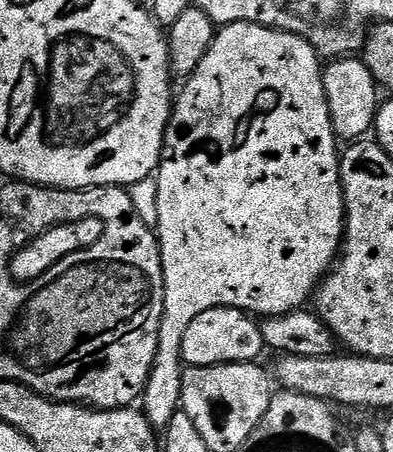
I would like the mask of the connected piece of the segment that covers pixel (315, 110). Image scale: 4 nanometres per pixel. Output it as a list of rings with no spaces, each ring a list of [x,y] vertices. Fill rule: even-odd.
[[[238,22],[232,26],[224,26],[218,31],[209,48],[205,52],[205,60],[186,79],[183,91],[178,91],[173,102],[171,119],[163,141],[163,159],[159,161],[157,177],[157,207],[160,217],[157,227],[159,251],[163,261],[163,279],[165,280],[165,304],[163,319],[159,329],[159,356],[143,390],[141,409],[151,425],[166,428],[169,420],[173,420],[176,410],[180,409],[183,400],[183,371],[185,363],[181,352],[181,340],[185,336],[185,328],[201,316],[201,312],[212,310],[218,306],[232,306],[235,310],[246,310],[252,316],[272,318],[278,314],[289,314],[294,310],[306,307],[312,301],[320,282],[327,277],[334,267],[335,259],[341,253],[343,232],[347,213],[343,207],[343,185],[339,175],[340,147],[333,132],[333,120],[329,116],[329,104],[325,100],[325,84],[323,83],[324,67],[321,56],[304,38],[277,30],[270,26],[258,26],[248,22]]]

